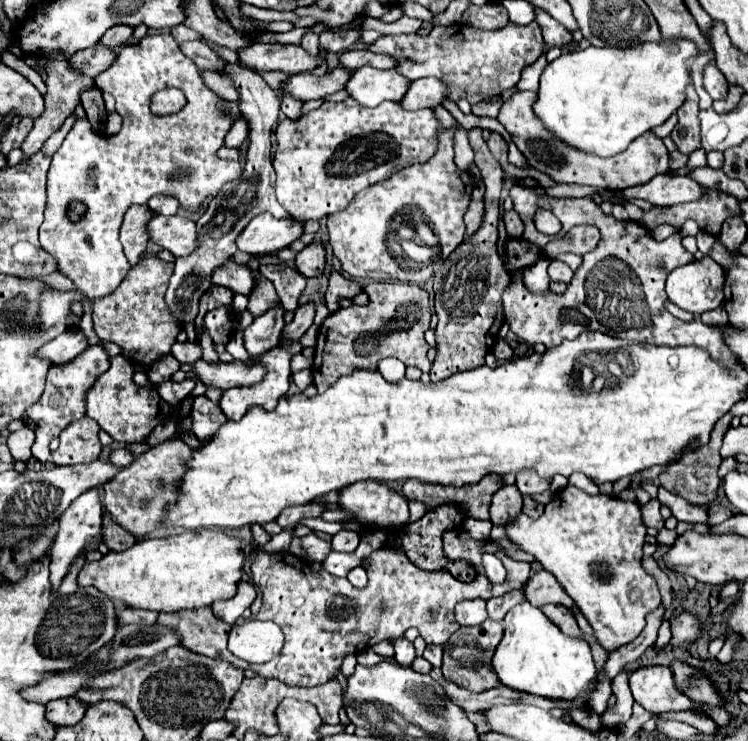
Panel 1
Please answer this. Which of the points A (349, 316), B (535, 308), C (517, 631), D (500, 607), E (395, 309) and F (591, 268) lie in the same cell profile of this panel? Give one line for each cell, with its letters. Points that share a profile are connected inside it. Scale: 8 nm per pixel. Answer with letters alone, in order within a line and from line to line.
A E
B F
C
D

